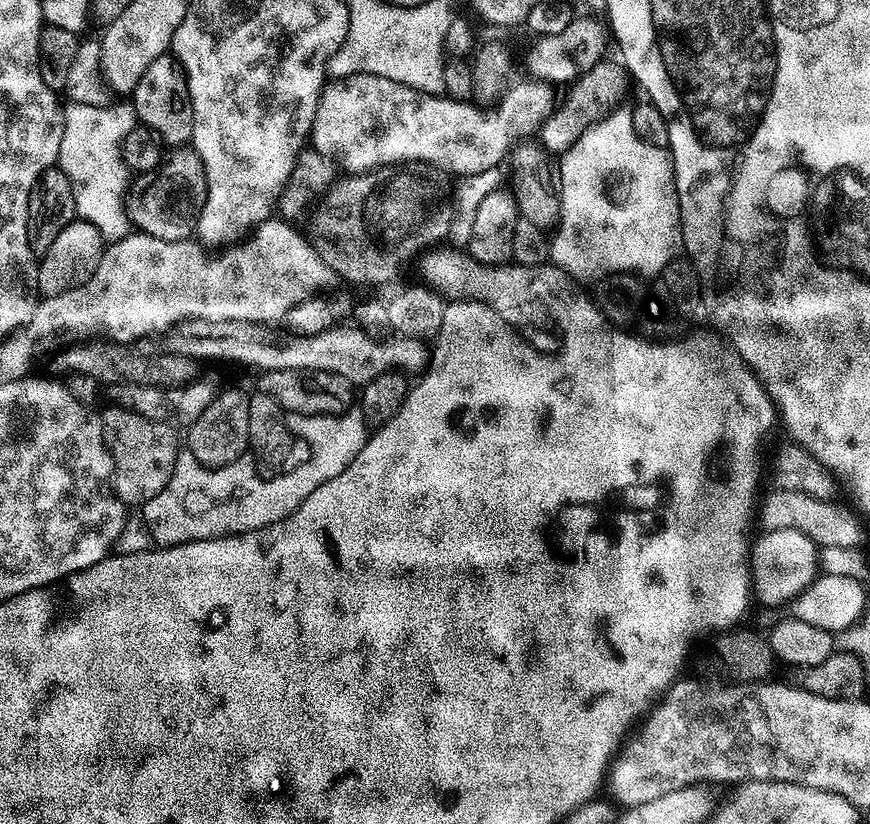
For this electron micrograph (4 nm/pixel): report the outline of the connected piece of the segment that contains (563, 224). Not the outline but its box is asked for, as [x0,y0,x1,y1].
[550,106,679,280]

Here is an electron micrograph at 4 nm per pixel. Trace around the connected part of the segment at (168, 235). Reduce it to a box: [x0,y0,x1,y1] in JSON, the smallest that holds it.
[124,146,208,240]

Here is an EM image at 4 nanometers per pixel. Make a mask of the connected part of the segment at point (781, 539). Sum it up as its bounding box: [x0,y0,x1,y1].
[752,530,821,608]

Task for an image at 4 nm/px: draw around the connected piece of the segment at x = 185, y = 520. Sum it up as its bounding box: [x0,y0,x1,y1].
[142,406,370,548]

